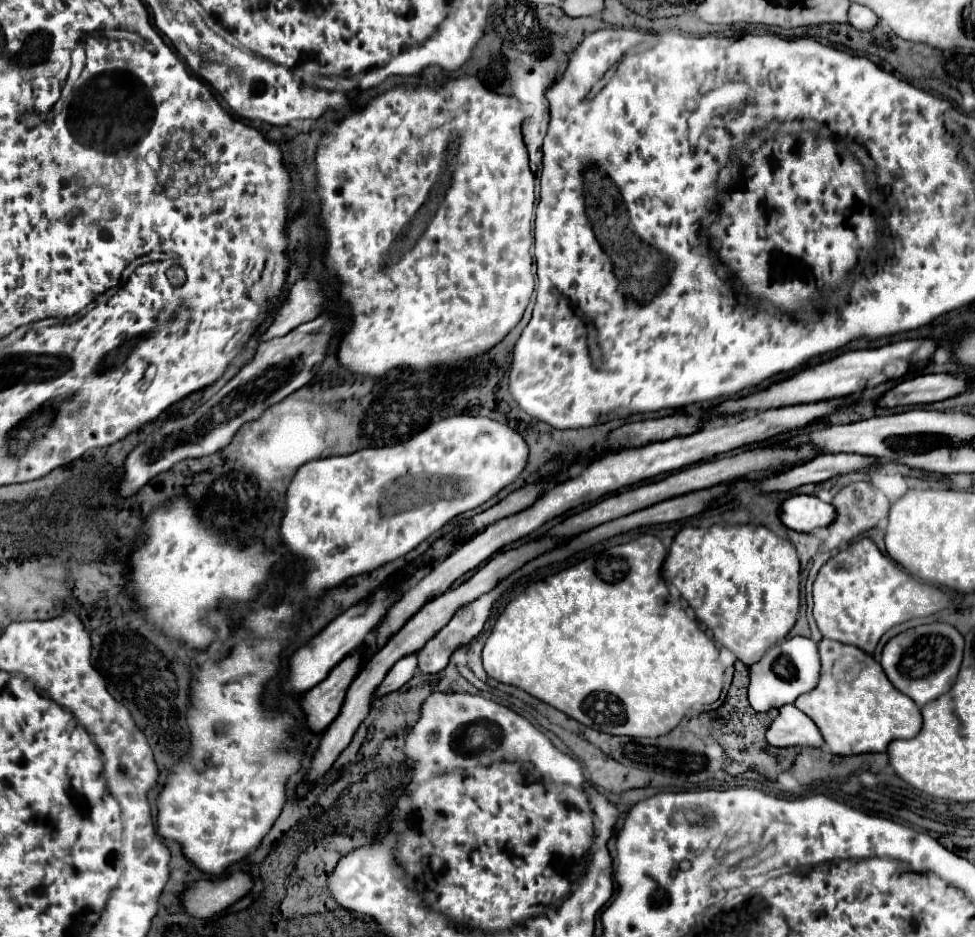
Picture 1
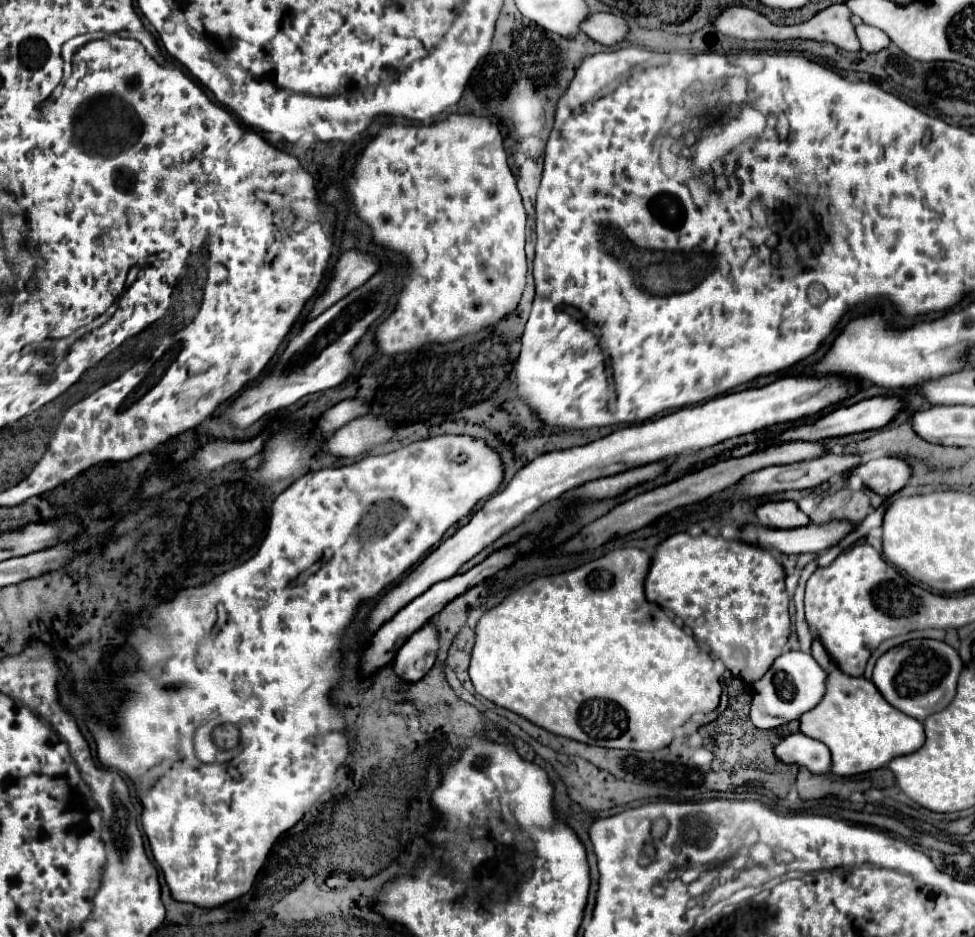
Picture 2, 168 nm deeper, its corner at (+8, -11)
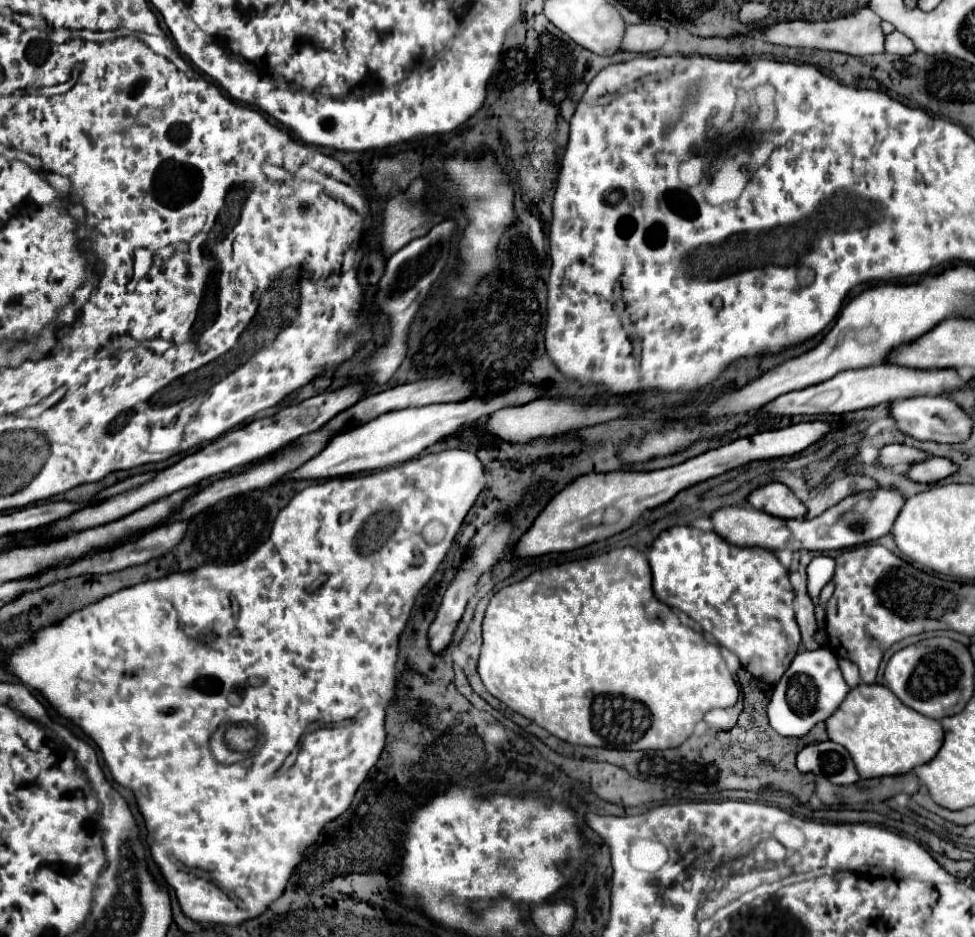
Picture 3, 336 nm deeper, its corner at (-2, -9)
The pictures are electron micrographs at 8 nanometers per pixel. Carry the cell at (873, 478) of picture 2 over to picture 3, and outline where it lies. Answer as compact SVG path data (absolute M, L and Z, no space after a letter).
M925 458L921 462L915 462L909 466L907 478L913 482L923 482L923 484L935 484L943 480L945 476L953 474L957 466L949 462L947 458Z

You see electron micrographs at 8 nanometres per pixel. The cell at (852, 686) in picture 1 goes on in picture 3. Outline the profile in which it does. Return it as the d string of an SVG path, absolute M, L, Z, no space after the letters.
M859 684L851 688L847 700L825 720L825 726L829 740L847 748L861 778L905 774L929 762L943 744L943 728L937 720L907 708L887 686L879 684Z

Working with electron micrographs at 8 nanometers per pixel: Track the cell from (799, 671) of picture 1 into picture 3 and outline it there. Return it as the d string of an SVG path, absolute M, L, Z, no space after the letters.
M819 648L813 652L809 650L799 652L793 658L787 672L783 674L783 678L777 682L775 692L769 700L769 706L767 706L769 724L781 736L803 736L817 722L827 720L827 716L831 716L831 712L843 702L847 692L849 692L849 686L845 684L841 670L837 666L837 658L831 650Z

